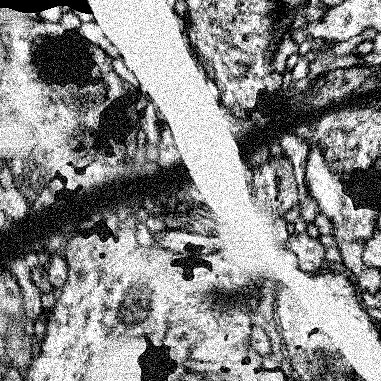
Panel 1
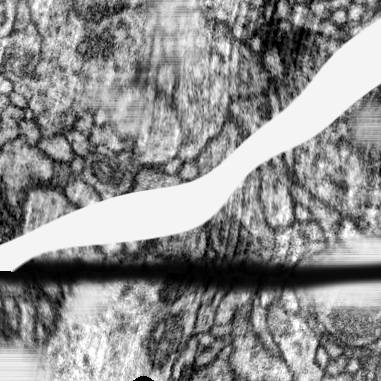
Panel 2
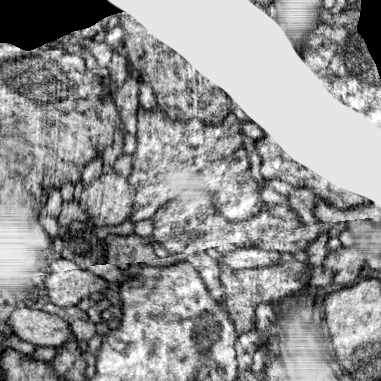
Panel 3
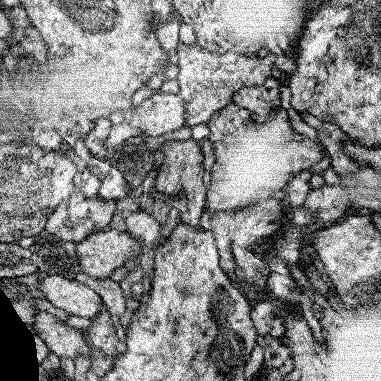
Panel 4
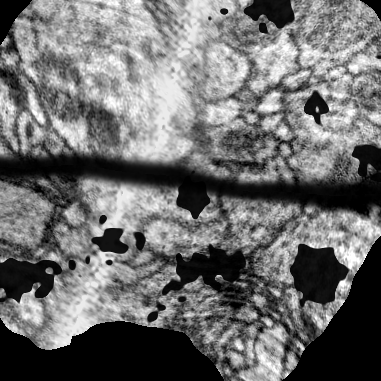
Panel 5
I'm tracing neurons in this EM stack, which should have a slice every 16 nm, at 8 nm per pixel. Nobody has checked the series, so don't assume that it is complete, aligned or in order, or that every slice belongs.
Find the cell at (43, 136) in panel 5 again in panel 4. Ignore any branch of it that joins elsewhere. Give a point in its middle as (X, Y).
(275, 354)

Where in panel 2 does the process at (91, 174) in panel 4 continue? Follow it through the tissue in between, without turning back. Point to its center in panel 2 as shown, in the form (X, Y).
(29, 129)

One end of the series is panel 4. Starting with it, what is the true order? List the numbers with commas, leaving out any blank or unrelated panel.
4, 3, 5, 2, 1

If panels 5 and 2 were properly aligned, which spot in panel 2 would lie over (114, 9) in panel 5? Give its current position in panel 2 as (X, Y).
(93, 325)

